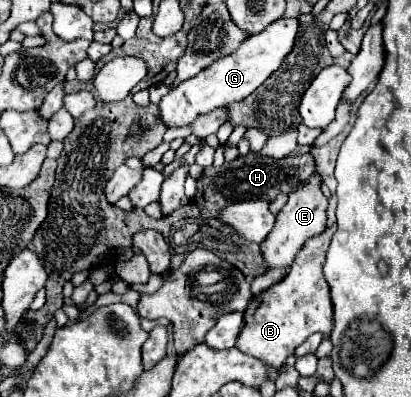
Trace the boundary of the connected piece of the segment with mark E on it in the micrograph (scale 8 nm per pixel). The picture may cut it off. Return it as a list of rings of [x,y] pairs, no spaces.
[[[312,175],[308,183],[304,183],[302,187],[298,187],[296,191],[292,191],[292,195],[288,195],[288,203],[276,215],[274,229],[268,233],[268,239],[264,239],[264,243],[260,243],[262,259],[264,259],[264,263],[266,263],[268,269],[290,267],[292,261],[296,259],[294,255],[298,255],[302,251],[304,243],[308,239],[320,235],[326,229],[328,199],[322,195],[320,183],[322,183],[322,177],[320,175]]]

